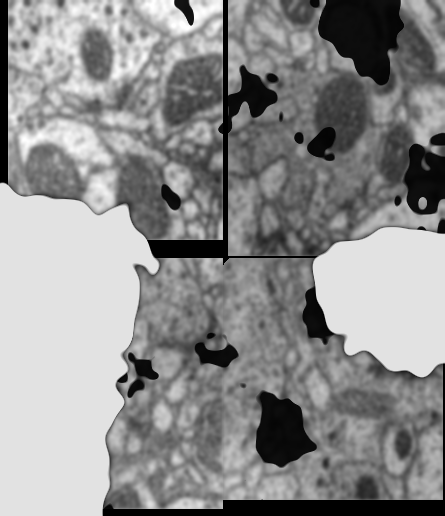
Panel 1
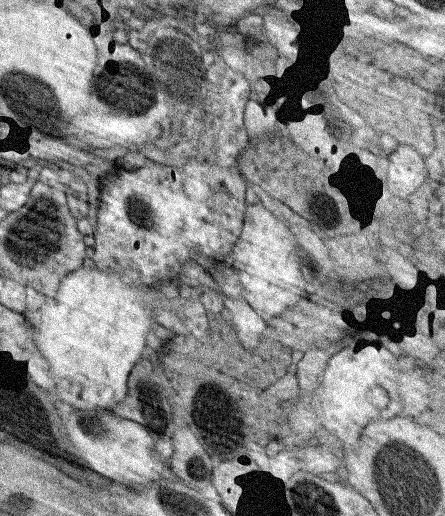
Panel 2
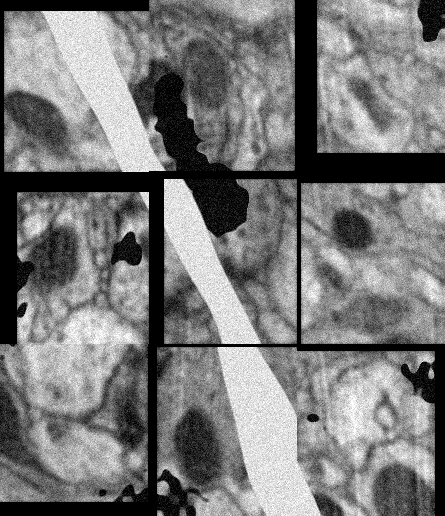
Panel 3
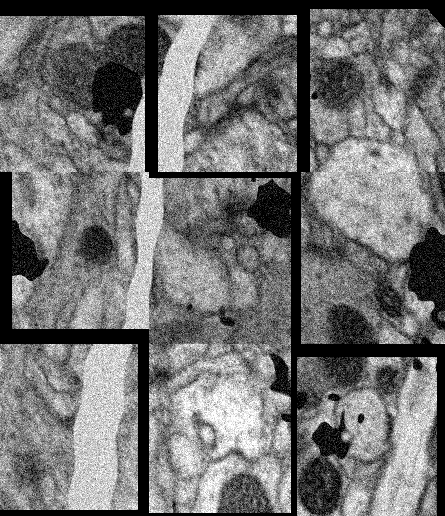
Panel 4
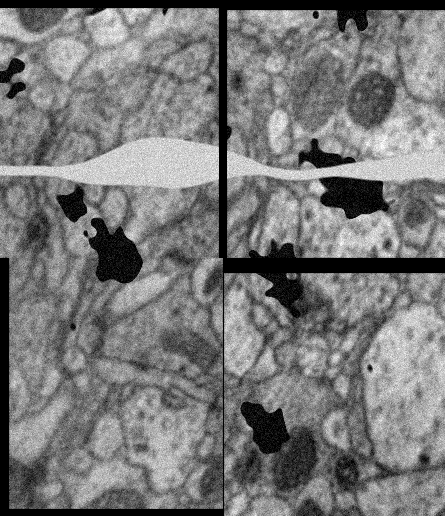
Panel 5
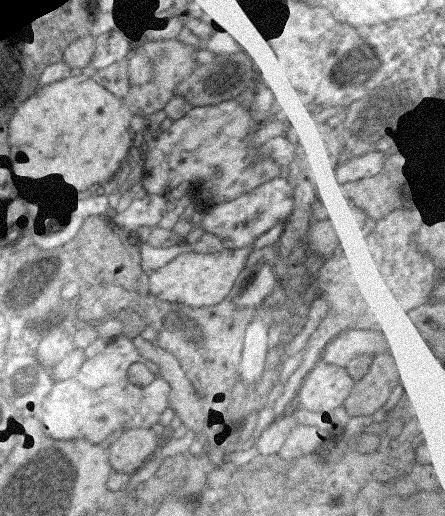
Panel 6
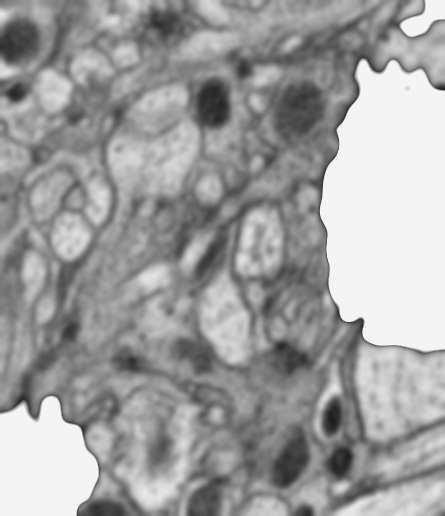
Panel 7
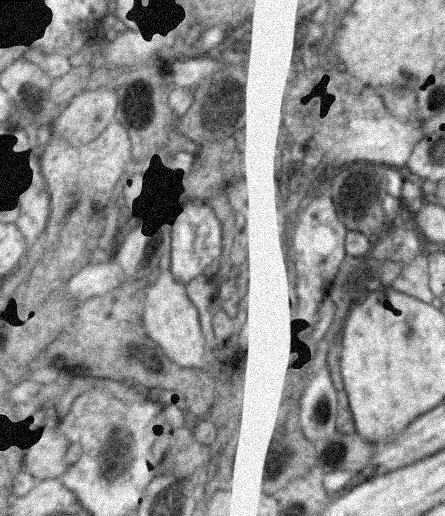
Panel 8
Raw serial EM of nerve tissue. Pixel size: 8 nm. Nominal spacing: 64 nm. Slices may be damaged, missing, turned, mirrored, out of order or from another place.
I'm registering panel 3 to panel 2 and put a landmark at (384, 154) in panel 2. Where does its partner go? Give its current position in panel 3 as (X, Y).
(432, 148)

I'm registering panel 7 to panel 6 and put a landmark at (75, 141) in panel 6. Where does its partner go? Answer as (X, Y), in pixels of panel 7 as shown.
(398, 365)

